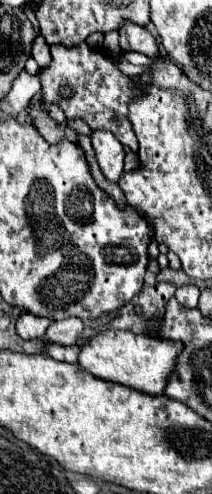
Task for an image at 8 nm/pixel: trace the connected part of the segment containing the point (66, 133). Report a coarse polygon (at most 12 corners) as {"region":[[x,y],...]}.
{"region":[[29,107],[37,131],[49,143],[73,141],[79,135],[69,125],[55,125],[47,115],[39,119],[41,107]]}

